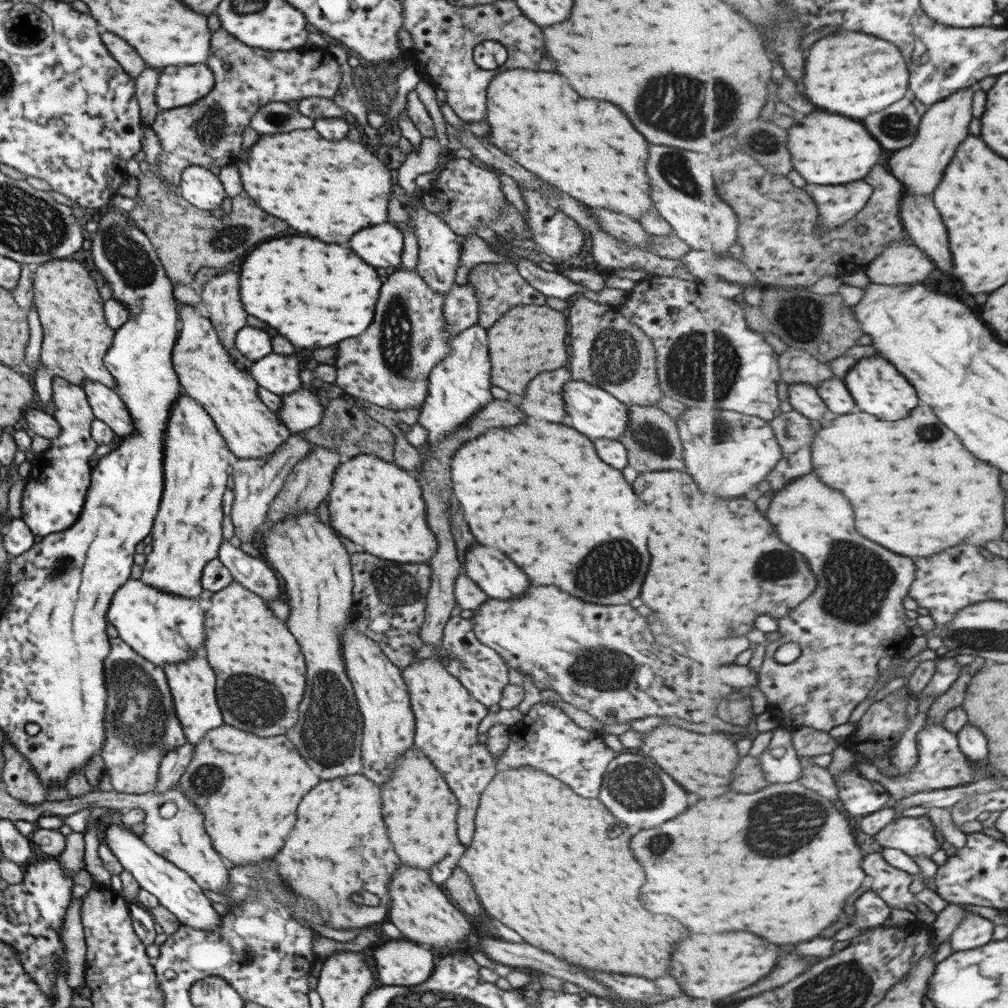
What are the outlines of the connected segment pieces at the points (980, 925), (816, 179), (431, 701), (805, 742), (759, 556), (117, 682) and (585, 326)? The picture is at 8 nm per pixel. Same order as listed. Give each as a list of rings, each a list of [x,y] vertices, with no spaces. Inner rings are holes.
[[[970,913],[950,941],[957,951],[978,948],[994,940],[994,930],[996,930],[996,924],[992,920]]]
[[[816,112],[798,120],[790,130],[790,150],[796,162],[795,170],[802,172],[812,184],[850,184],[866,178],[880,162],[884,146],[862,122],[846,116]]]
[[[415,658],[402,669],[401,675],[409,690],[415,716],[414,744],[444,775],[449,790],[458,798],[458,838],[468,846],[474,834],[474,814],[481,793],[499,769],[499,762],[495,761],[488,747],[478,741],[478,725],[484,716],[488,716],[487,706],[478,702],[458,678],[446,670],[442,661]]]
[[[801,726],[793,729],[793,740],[802,757],[820,756],[830,754],[844,745],[841,739],[835,738],[829,731],[821,731],[814,727]]]
[[[685,470],[640,474],[634,482],[634,494],[638,494],[638,502],[642,502],[646,510],[650,510],[652,532],[652,536],[648,538],[652,560],[640,592],[640,600],[650,610],[660,614],[660,620],[666,620],[672,614],[676,616],[676,622],[684,618],[686,626],[690,626],[688,631],[691,641],[714,643],[728,636],[746,635],[756,628],[758,616],[770,614],[774,618],[784,618],[819,589],[819,577],[814,574],[809,558],[800,552],[794,552],[792,546],[782,542],[777,527],[760,512],[754,500],[730,500],[722,496],[718,496],[716,500],[702,500],[702,492]]]
[[[118,638],[110,640],[110,654],[104,662],[104,676],[106,685],[106,740],[101,748],[105,770],[110,777],[114,791],[130,795],[142,795],[155,790],[158,784],[158,771],[162,758],[171,750],[182,746],[186,741],[186,735],[178,720],[173,696],[167,683],[163,666],[154,666],[146,661],[140,654],[130,648],[128,643]]]
[[[586,297],[571,303],[567,320],[570,322],[572,378],[590,382],[626,405],[657,406],[664,394],[659,387],[656,353],[651,338],[622,316],[617,308],[595,303]]]

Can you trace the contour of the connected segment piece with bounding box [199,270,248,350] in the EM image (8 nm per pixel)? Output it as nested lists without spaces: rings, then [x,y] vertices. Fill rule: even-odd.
[[[219,271],[203,286],[202,302],[217,330],[221,343],[229,350],[235,346],[237,332],[246,326],[248,314],[240,302],[240,282],[236,272]]]

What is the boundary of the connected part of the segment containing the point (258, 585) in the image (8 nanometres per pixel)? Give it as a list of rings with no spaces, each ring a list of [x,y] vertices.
[[[223,540],[219,559],[231,572],[234,582],[242,584],[246,590],[254,591],[265,601],[280,600],[284,594],[280,590],[280,580],[276,572],[269,568],[263,557],[245,554],[233,541]]]

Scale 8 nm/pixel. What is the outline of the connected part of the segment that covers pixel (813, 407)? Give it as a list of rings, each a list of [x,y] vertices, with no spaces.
[[[792,383],[788,391],[788,401],[794,409],[808,418],[824,421],[824,414],[830,410],[830,407],[820,396],[818,387],[810,383]]]

